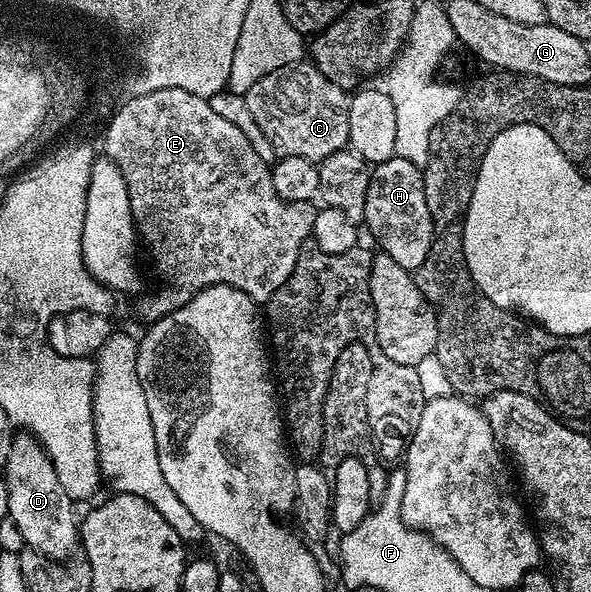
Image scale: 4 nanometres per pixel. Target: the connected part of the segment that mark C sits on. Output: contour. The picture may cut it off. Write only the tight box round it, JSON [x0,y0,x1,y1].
[243,59,350,163]

